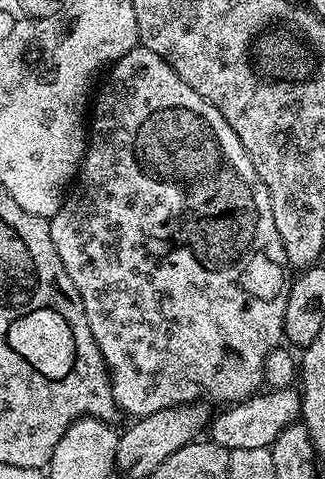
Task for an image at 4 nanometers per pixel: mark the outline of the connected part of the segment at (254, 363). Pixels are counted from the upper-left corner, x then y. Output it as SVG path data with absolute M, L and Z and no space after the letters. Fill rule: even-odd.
M141 44L134 46L132 52L109 67L105 78L102 91L100 86L92 102L86 154L82 157L76 181L49 223L52 244L56 244L60 264L64 264L64 272L68 272L72 284L76 284L76 292L80 292L96 348L100 348L106 361L114 399L121 411L131 414L130 418L134 420L173 406L186 406L189 402L245 402L263 389L264 360L268 360L268 352L283 341L284 308L292 281L291 275L286 275L288 263L284 240L280 240L276 220L272 220L268 188L264 180L260 180L260 172L256 172L244 144L240 144L240 136L232 132L232 124L228 124L228 120L224 120L224 116L220 116L217 108L204 100L200 92L192 92L192 88L188 88L188 84L184 84L174 69L156 56L156 52Z

